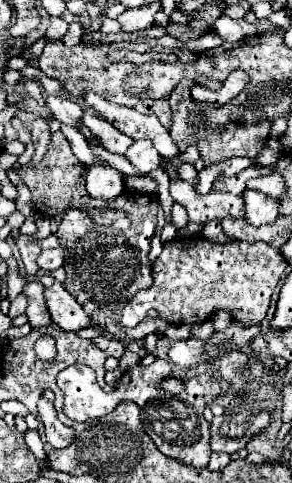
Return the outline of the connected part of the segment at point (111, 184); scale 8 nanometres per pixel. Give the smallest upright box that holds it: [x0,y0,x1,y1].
[87,163,123,199]

